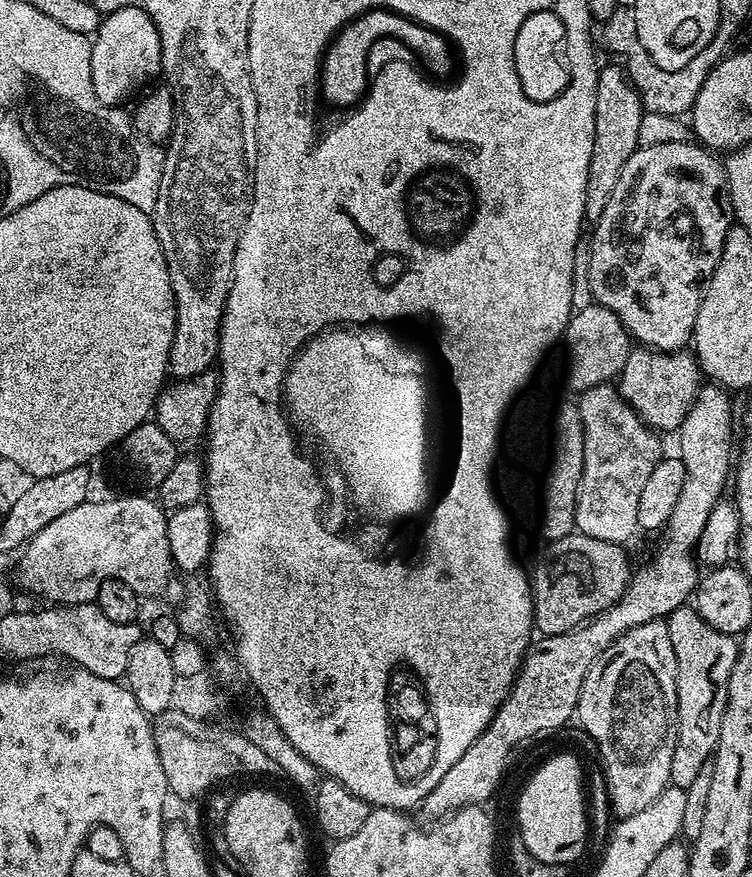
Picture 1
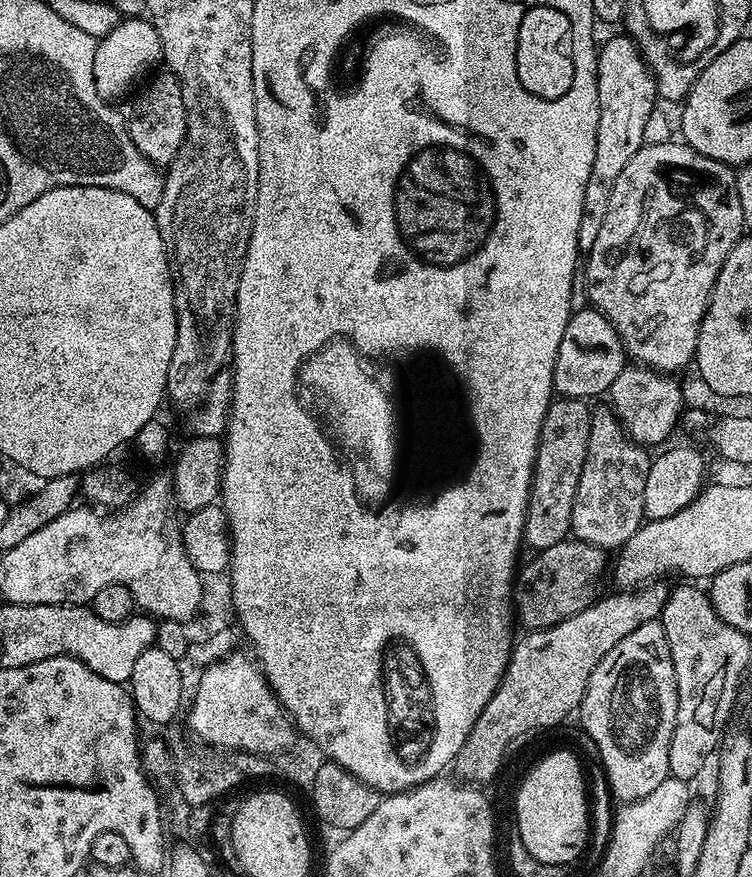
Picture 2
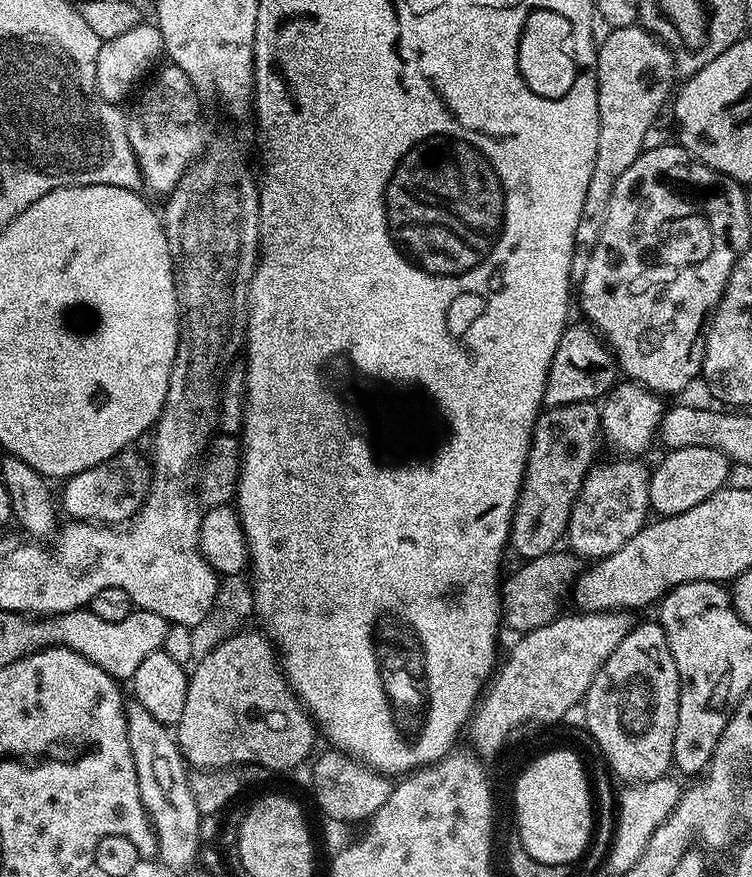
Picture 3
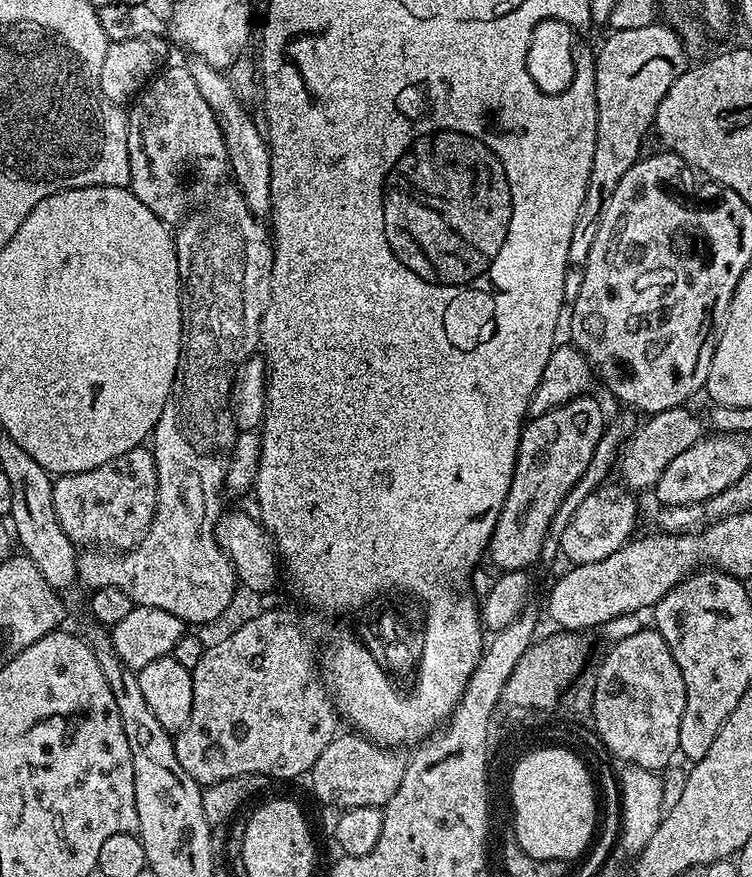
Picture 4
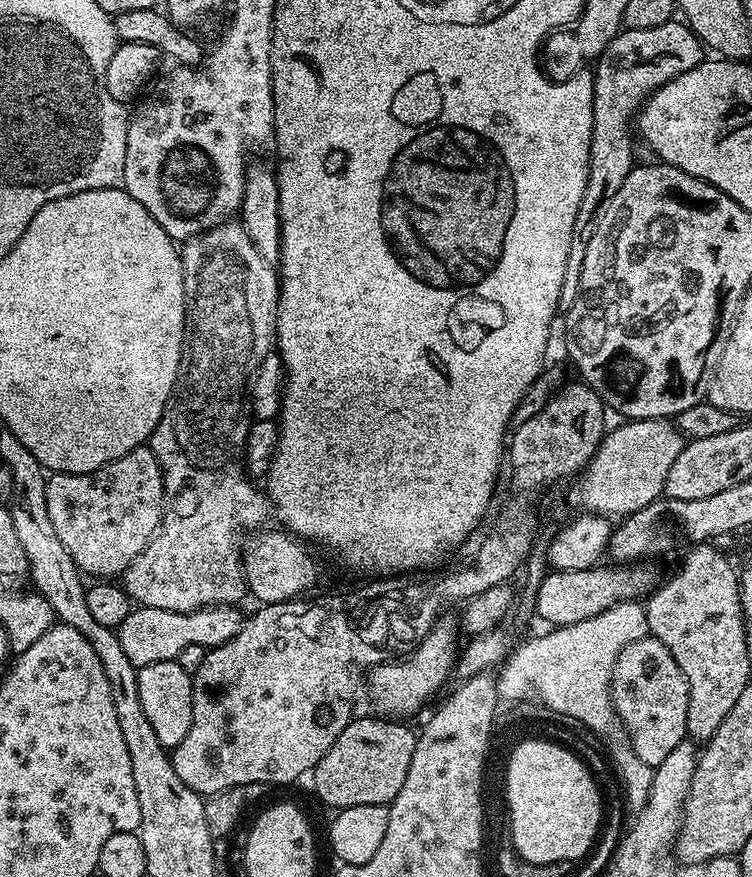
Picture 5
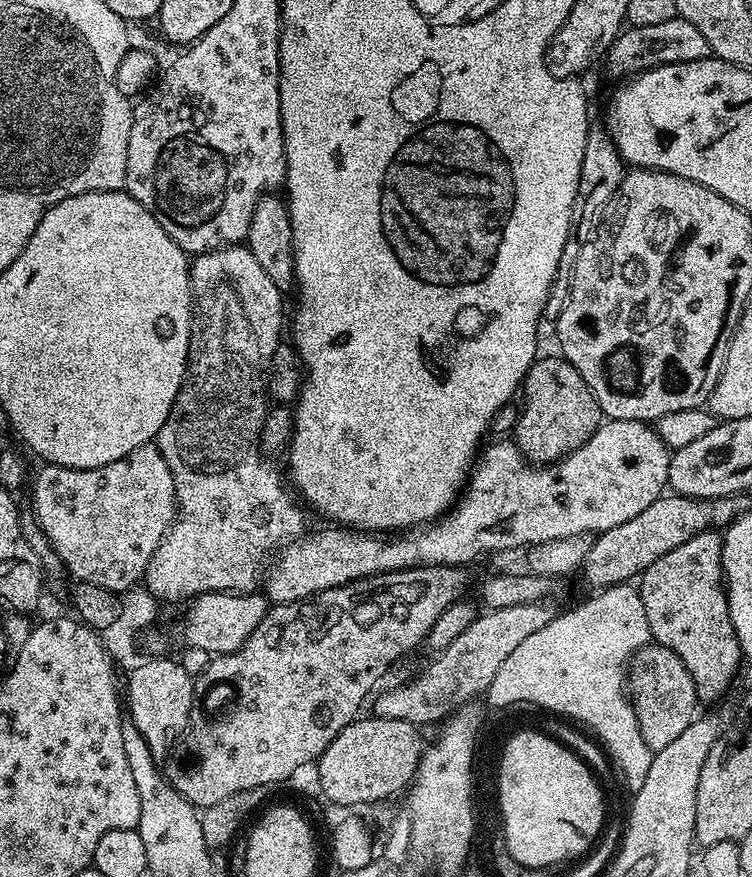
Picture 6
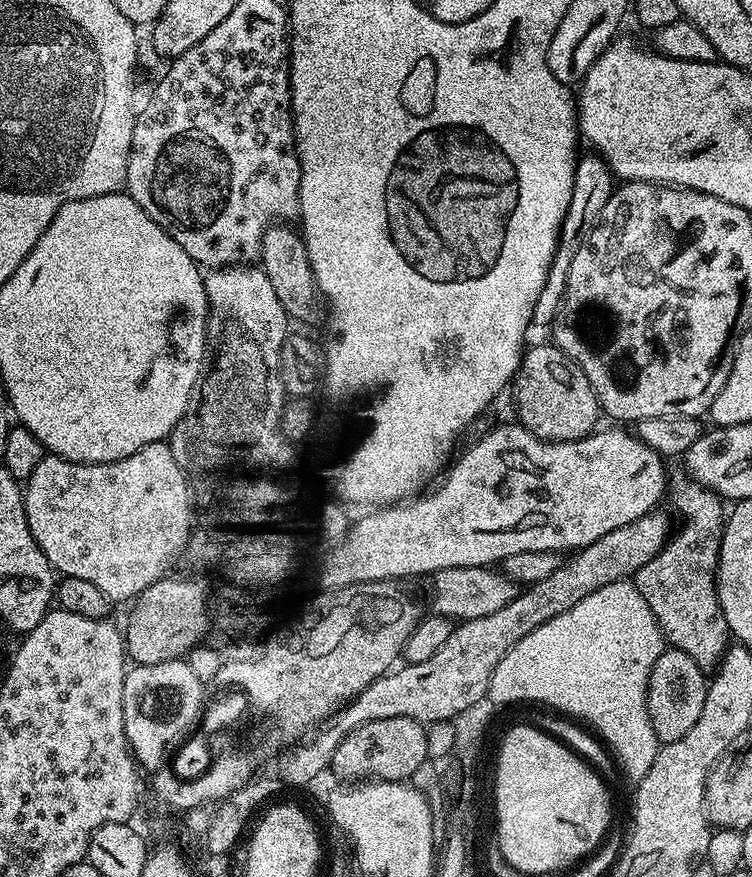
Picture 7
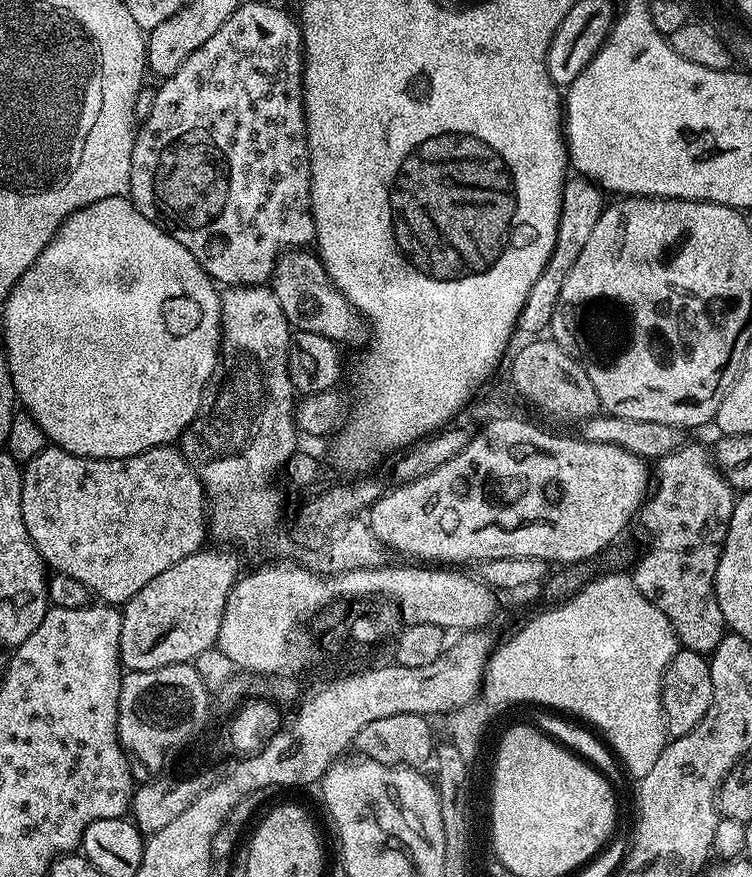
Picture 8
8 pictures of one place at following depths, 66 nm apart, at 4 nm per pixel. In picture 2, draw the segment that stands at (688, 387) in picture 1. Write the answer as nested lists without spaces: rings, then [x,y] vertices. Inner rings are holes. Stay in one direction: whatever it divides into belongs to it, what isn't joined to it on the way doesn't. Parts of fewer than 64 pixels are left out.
[[[632,362],[624,367],[622,374],[618,374],[618,378],[614,378],[614,382],[609,386],[606,396],[607,399],[612,399],[610,407],[620,419],[624,431],[636,444],[660,444],[663,440],[670,439],[672,431],[678,428],[686,403],[684,404],[684,392],[676,379],[675,375]]]

